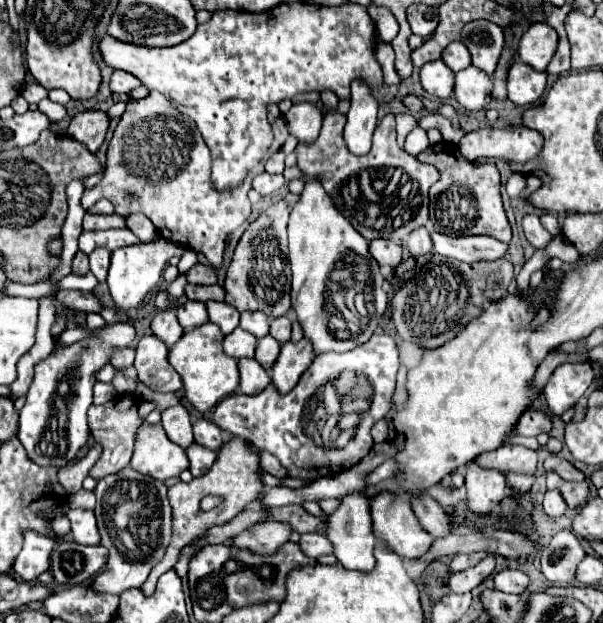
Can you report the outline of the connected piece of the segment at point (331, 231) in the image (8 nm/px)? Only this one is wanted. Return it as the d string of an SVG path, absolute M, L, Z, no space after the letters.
M307 182L305 190L301 192L301 200L295 204L289 226L289 262L291 262L291 308L295 310L295 316L303 328L303 336L313 344L315 354L323 352L347 352L355 348L357 344L367 342L378 328L378 319L387 309L388 295L377 283L377 291L374 291L373 305L375 315L370 319L368 327L360 332L357 337L347 340L337 340L329 332L329 314L325 314L325 282L331 270L339 260L343 260L345 254L353 252L361 258L371 258L369 254L369 242L337 212L331 198L325 194L323 186L319 182Z

